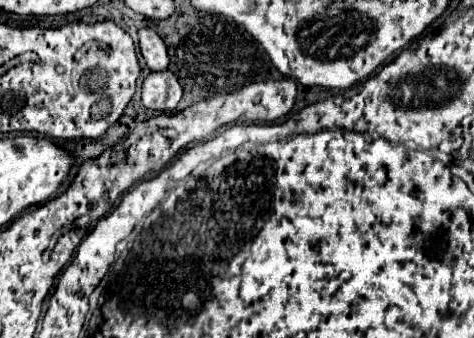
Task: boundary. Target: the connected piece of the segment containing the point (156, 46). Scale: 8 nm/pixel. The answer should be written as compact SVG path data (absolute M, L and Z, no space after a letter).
M153 28L139 30L139 48L141 48L141 56L145 58L149 70L165 70L169 66L167 46Z

